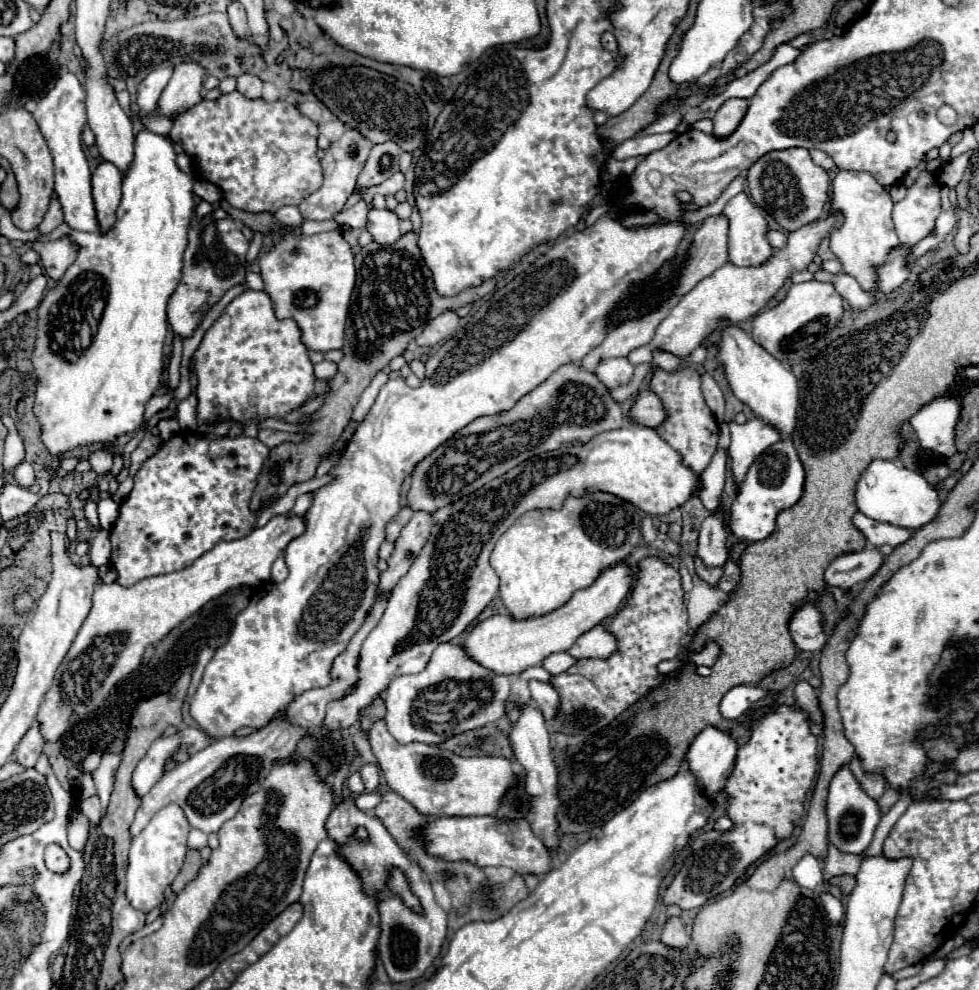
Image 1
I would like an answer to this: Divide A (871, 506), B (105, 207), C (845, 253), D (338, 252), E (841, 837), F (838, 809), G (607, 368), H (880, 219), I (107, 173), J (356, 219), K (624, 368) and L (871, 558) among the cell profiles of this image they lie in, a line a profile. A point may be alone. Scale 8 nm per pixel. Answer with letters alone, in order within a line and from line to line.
A
B I
C H
D
E F
G K
J
L

